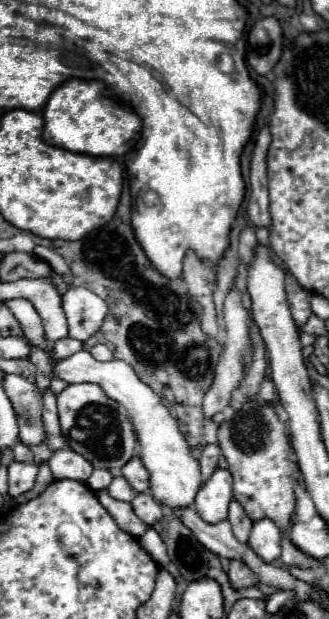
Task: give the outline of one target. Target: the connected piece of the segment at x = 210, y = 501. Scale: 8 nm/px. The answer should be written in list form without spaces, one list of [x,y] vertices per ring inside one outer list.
[[[216,469],[214,475],[198,491],[194,507],[206,523],[220,523],[228,517],[230,501],[232,501],[232,475],[230,471]]]

